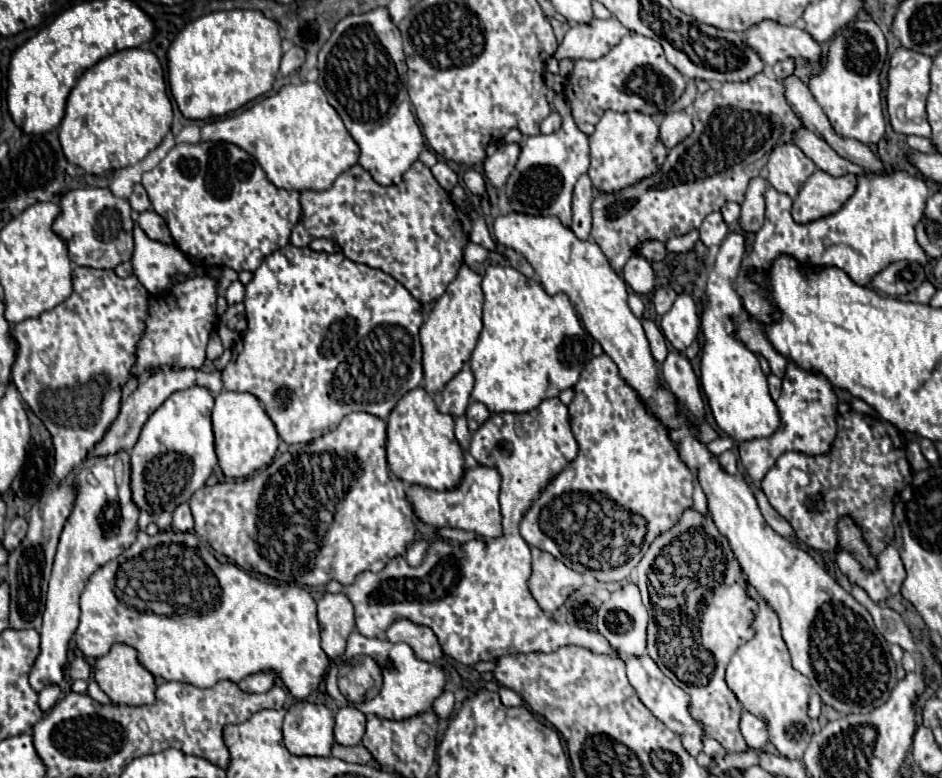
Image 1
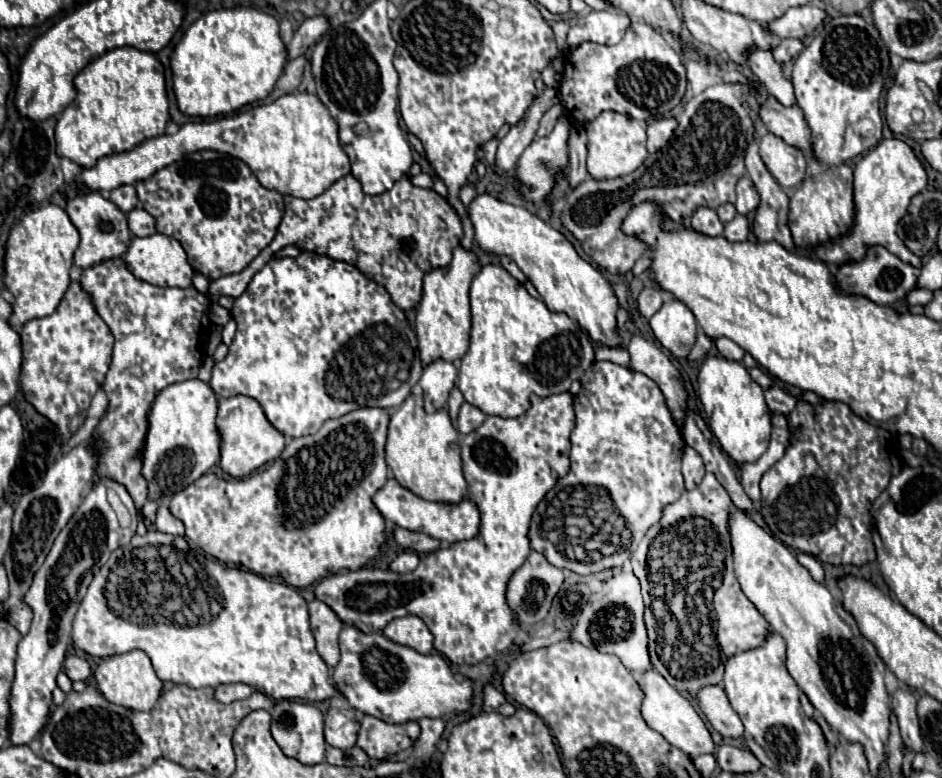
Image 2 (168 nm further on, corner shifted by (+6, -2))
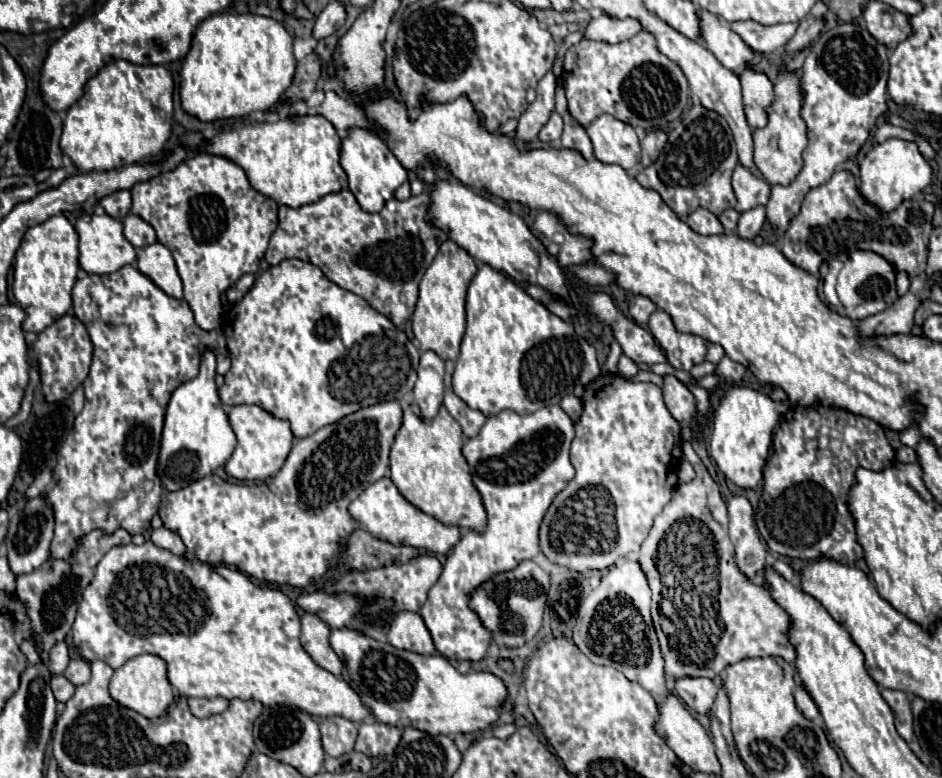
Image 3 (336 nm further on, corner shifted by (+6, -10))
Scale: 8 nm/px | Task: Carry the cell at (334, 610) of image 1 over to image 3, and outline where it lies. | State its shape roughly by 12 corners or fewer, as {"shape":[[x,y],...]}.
{"shape":[[316,614],[302,616],[304,650],[320,668],[340,676],[330,626]]}

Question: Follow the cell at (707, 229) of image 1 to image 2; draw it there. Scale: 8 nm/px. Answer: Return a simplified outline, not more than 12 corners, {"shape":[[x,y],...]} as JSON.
{"shape":[[712,208],[692,214],[692,228],[706,236],[720,236],[724,224]]}

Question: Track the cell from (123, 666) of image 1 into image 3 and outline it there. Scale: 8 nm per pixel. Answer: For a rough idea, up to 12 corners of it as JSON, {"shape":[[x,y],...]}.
{"shape":[[140,654],[114,670],[110,696],[158,718],[174,700],[164,660]]}

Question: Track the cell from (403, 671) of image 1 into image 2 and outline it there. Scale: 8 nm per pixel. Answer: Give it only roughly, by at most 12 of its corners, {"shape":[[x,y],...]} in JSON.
{"shape":[[342,628],[334,684],[388,724],[472,706],[444,656]]}

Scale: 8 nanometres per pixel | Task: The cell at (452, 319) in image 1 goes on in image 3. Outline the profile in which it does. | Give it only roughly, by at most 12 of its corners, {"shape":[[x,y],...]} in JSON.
{"shape":[[440,246],[420,282],[412,330],[420,352],[458,358],[466,292],[478,266]]}

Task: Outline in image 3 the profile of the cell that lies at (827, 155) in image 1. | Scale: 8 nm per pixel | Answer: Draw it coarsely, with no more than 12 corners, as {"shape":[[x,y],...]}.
{"shape":[[738,72],[752,128],[768,124],[774,86],[766,74]]}

